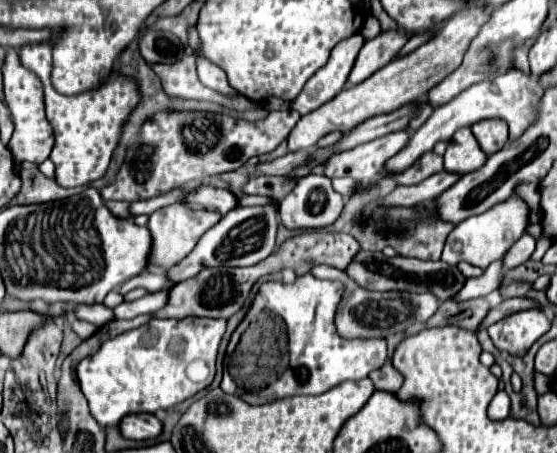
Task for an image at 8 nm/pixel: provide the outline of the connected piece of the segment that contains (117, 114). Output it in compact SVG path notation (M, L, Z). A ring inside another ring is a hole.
M29 43L19 47L19 59L43 83L47 121L55 133L55 145L49 155L55 163L55 181L61 187L79 187L101 179L109 167L113 151L119 145L123 125L141 101L139 81L121 71L111 71L97 87L67 97L57 93L51 85L51 47L47 43Z

